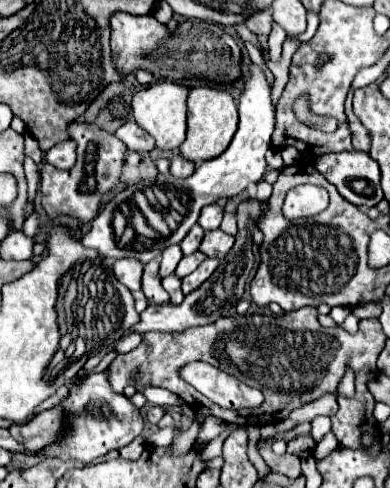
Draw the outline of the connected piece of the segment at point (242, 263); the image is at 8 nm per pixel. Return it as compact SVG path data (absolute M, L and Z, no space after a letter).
M246 199L244 203L240 203L238 207L238 235L236 235L236 243L230 249L230 253L220 261L218 269L214 271L214 277L210 277L210 281L204 281L198 289L194 289L192 293L188 293L184 297L184 301L180 305L154 305L150 303L142 313L140 313L140 321L138 325L134 325L134 329L130 329L130 333L148 333L148 331L182 331L188 327L198 327L198 325L208 325L212 321L216 321L218 317L228 317L228 311L238 305L238 301L242 299L242 293L246 291L252 275L254 275L254 249L252 249L252 237L248 233L248 219L252 217L254 221L258 221L258 217L262 215L262 209L266 209L266 203L258 203L254 199Z

